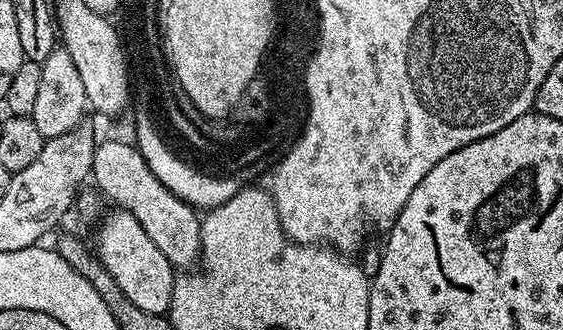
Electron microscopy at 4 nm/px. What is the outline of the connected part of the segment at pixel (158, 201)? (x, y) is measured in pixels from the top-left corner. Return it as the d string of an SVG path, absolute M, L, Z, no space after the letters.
M123 139L96 142L90 178L93 183L95 179L104 197L113 202L111 204L135 218L137 225L141 225L141 229L145 229L145 234L152 239L153 245L165 253L172 267L187 269L200 262L203 229L200 212L175 196L150 172L134 142L126 143Z

